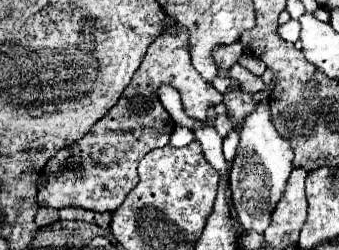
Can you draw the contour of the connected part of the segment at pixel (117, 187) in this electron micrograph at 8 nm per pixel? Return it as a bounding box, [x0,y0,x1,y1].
[38,28,222,212]

